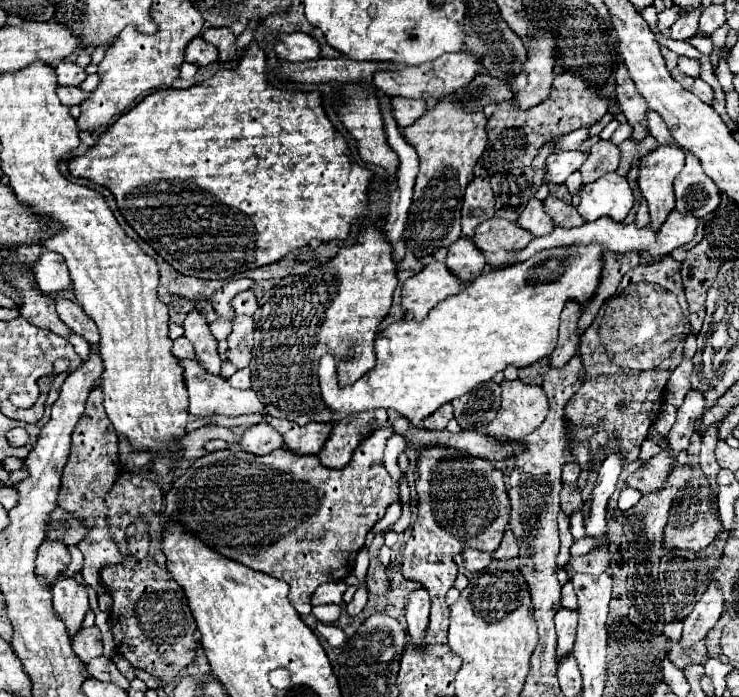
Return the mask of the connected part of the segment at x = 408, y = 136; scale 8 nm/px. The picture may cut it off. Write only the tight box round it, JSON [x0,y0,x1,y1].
[401,98,487,256]

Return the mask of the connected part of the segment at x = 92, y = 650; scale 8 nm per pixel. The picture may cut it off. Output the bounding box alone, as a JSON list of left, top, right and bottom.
[73,626,103,664]

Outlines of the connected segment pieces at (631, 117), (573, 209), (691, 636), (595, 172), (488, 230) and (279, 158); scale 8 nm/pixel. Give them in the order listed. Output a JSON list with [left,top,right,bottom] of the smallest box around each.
[[617,58,647,140],[545,196,585,228],[681,580,723,648],[581,140,621,184],[473,216,531,268],[69,40,373,278]]

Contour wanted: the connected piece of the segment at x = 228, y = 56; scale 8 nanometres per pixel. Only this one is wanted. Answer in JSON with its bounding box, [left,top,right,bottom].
[203,28,237,64]

